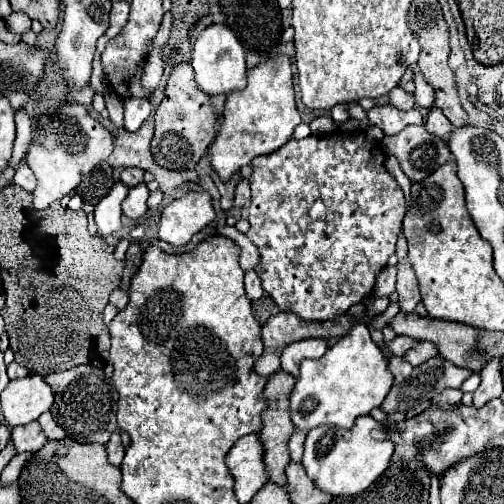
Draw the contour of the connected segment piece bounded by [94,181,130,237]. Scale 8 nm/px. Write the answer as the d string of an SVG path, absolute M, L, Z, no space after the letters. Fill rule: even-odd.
M116 181L110 189L110 193L96 205L96 211L94 211L94 217L96 217L96 225L98 225L98 233L102 237L110 235L110 233L116 233L122 223L120 223L120 217L122 217L122 201L126 199L130 187L124 185L122 181Z

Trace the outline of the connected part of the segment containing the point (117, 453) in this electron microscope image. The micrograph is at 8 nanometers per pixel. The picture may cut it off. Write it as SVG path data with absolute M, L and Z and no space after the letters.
M114 433L106 445L106 451L108 451L108 461L112 465L120 465L122 457L124 457L124 447L122 447L122 441L120 441L120 433Z

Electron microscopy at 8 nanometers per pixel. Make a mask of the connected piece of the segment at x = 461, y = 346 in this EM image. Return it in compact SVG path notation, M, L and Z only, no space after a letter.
M398 311L396 317L392 317L388 321L388 325L398 333L398 335L410 335L414 339L428 339L432 341L440 355L456 365L464 365L464 367L470 367L472 371L480 371L484 367L484 359L480 357L480 353L476 353L474 345L476 345L476 339L478 339L478 331L472 329L470 325L464 325L464 323L454 323L454 321L444 321L444 319L434 319L434 317L420 317L418 313L404 313L404 311Z

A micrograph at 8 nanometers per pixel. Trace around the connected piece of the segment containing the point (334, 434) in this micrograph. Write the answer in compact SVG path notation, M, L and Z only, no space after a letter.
M370 415L358 417L352 429L340 429L332 425L320 425L306 435L302 463L308 477L318 489L330 495L356 495L366 491L390 463L394 453L394 441L388 435L384 423L374 421Z

